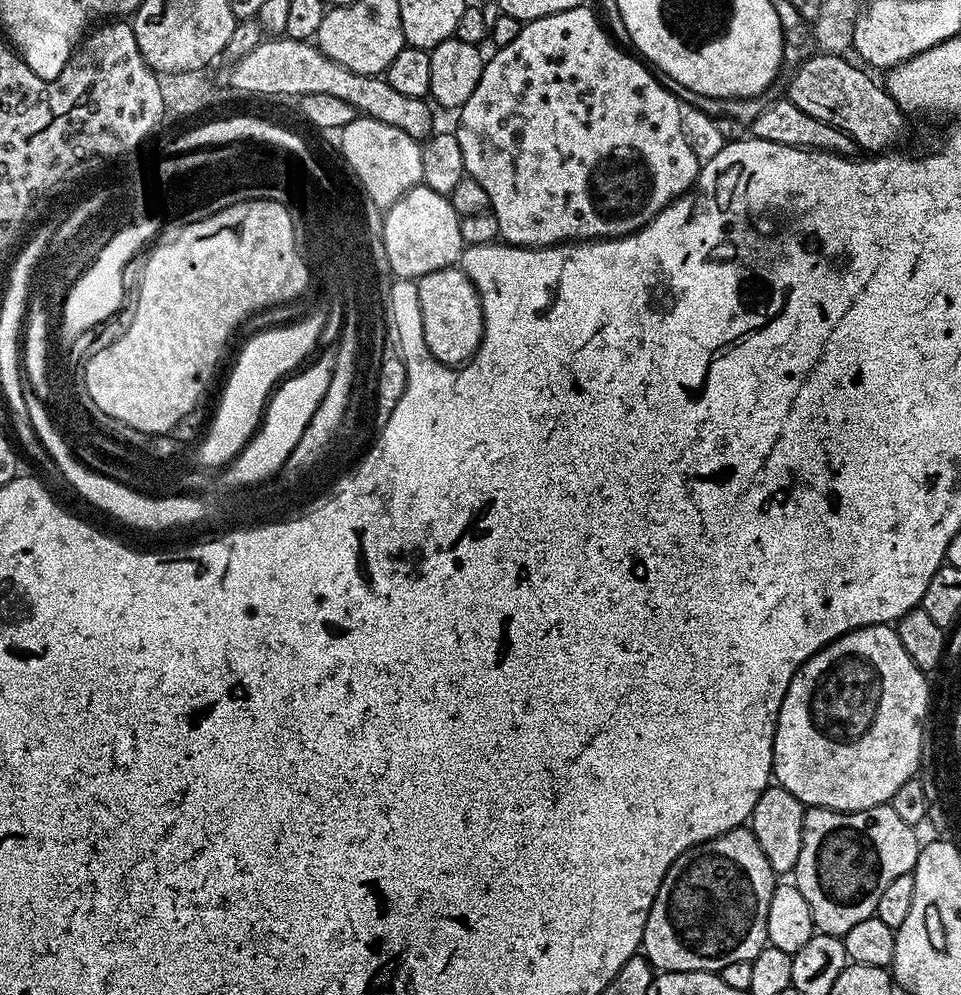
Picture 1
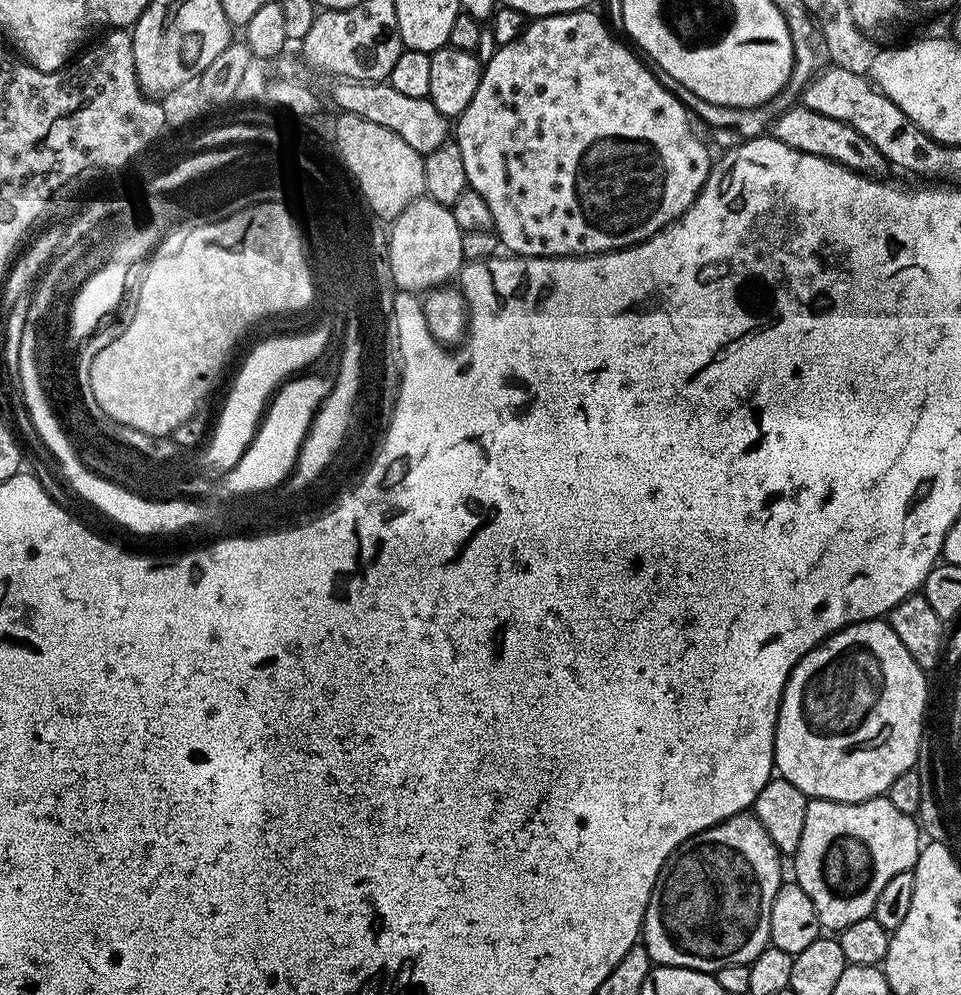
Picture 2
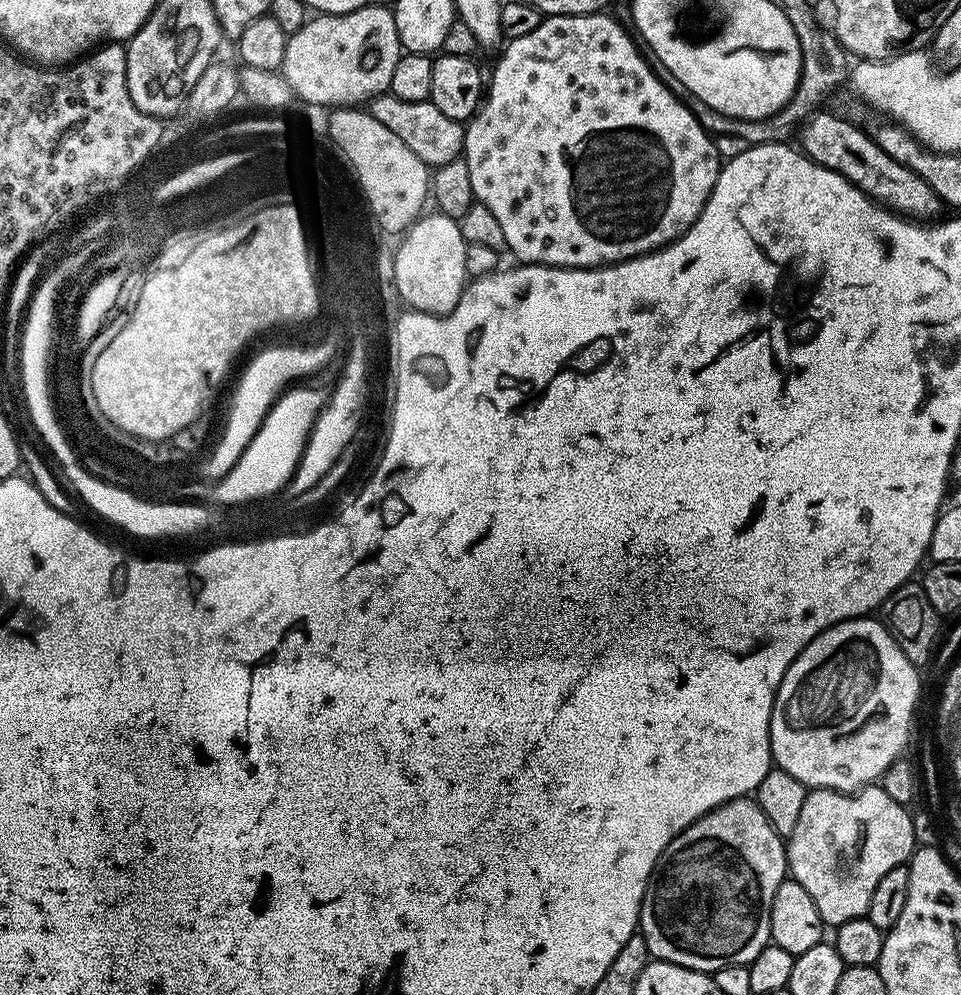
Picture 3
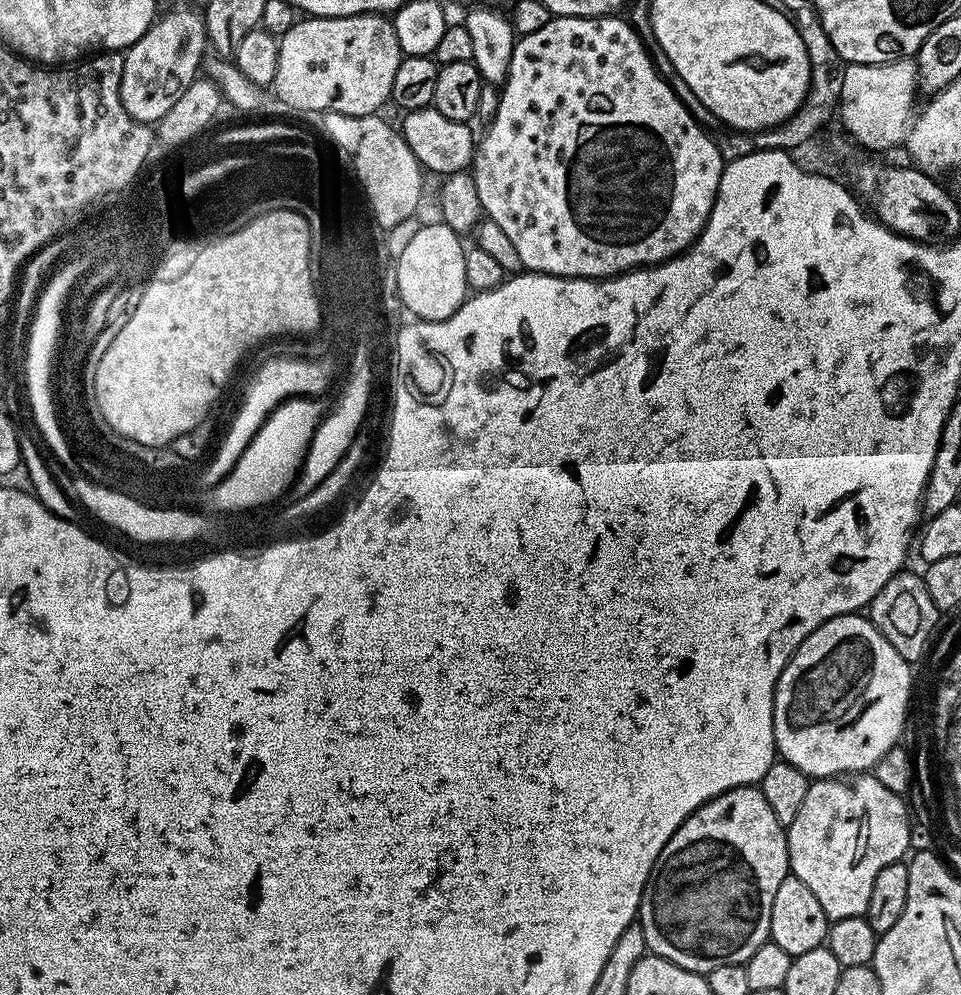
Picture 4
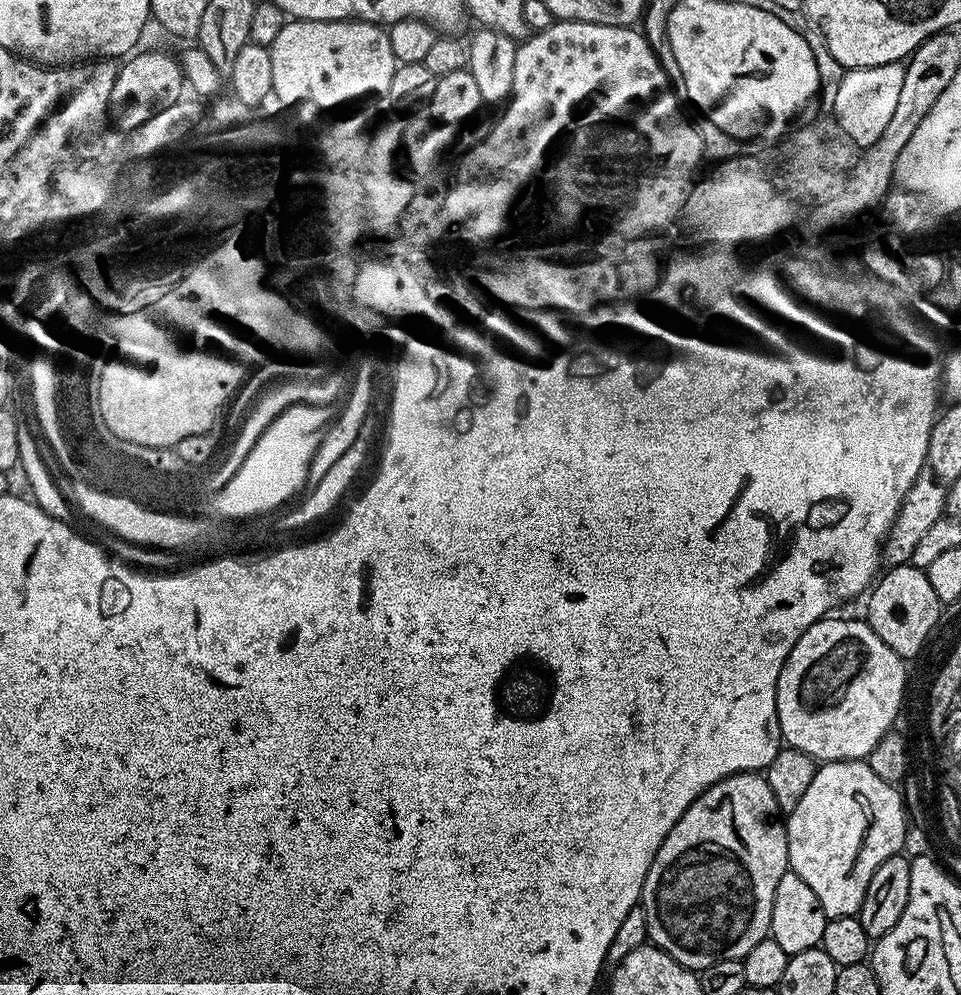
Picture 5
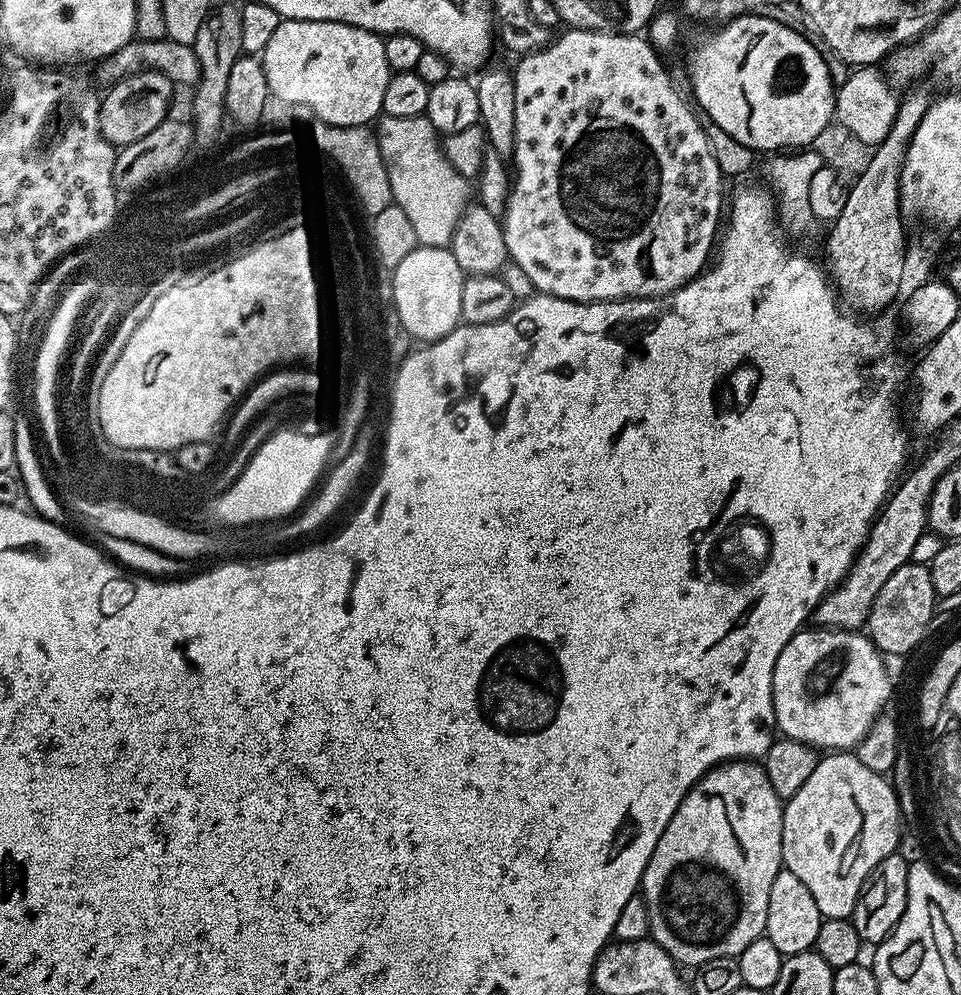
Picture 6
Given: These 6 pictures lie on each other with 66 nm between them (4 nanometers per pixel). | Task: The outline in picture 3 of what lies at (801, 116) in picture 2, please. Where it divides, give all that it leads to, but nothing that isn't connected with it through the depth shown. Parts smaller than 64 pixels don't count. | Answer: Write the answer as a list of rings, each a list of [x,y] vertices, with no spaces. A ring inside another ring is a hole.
[[[816,110],[799,125],[800,144],[799,151],[810,157],[815,164],[826,166],[842,178],[850,181],[855,188],[862,190],[877,204],[883,204],[885,208],[907,216],[917,222],[928,222],[941,215],[942,201],[914,170],[902,166],[902,162],[894,162],[882,146],[876,144],[871,135],[868,136],[856,124],[835,116],[832,112]]]

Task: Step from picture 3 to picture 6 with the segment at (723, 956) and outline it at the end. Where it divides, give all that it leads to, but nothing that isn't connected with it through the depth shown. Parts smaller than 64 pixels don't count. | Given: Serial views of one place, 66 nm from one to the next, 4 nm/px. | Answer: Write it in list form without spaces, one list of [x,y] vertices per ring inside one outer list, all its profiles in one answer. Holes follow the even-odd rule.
[[[730,760],[727,764],[719,764],[711,768],[705,776],[694,785],[682,798],[678,810],[674,810],[674,818],[662,830],[662,838],[658,838],[658,846],[654,846],[654,854],[650,854],[650,862],[646,862],[646,870],[642,881],[642,895],[649,910],[649,930],[651,939],[656,941],[662,950],[672,955],[677,965],[692,964],[699,966],[706,962],[714,962],[714,958],[740,957],[742,950],[750,946],[750,942],[761,939],[766,930],[766,909],[770,907],[770,886],[774,886],[774,878],[782,870],[782,818],[784,817],[784,804],[779,794],[770,784],[770,778],[764,773],[759,763],[751,760]]]

